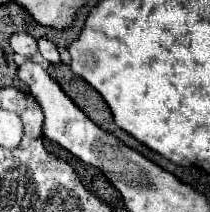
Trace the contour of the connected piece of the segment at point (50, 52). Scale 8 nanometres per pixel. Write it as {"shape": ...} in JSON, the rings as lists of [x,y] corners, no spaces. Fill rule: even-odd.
{"shape":[[[45,38],[39,40],[39,54],[41,54],[45,60],[49,60],[51,64],[59,64],[59,62],[61,62],[61,56],[59,56],[59,52],[57,52],[57,46],[55,46],[53,42],[45,40]]]}

